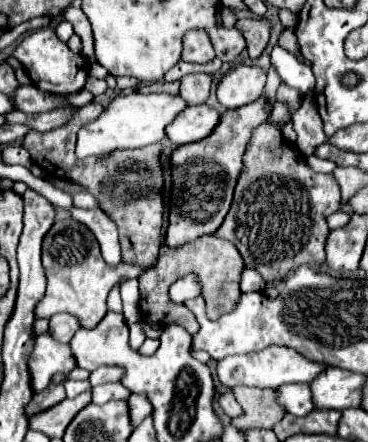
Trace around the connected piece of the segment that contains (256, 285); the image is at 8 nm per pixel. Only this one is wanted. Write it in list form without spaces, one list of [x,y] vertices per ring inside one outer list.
[[[244,270],[244,274],[242,274],[242,282],[240,282],[240,286],[242,286],[242,292],[246,294],[246,292],[262,292],[264,290],[264,280],[262,280],[262,276],[260,274],[256,274],[254,270]]]

